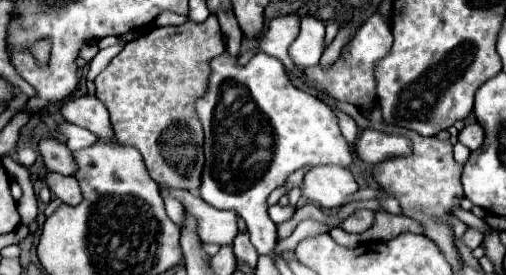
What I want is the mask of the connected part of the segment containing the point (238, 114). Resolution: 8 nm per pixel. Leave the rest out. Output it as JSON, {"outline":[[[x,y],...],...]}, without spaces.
{"outline":[[[223,52],[213,58],[211,74],[207,82],[207,94],[195,102],[197,116],[205,132],[205,168],[201,178],[201,198],[219,210],[235,210],[247,222],[251,234],[251,244],[257,248],[259,256],[271,254],[277,242],[277,226],[267,216],[269,194],[283,186],[287,176],[303,166],[317,164],[337,164],[347,168],[353,162],[351,150],[337,126],[337,116],[333,110],[321,102],[309,90],[299,90],[287,78],[283,64],[263,52],[255,54],[249,64],[239,66],[235,56]]]}

